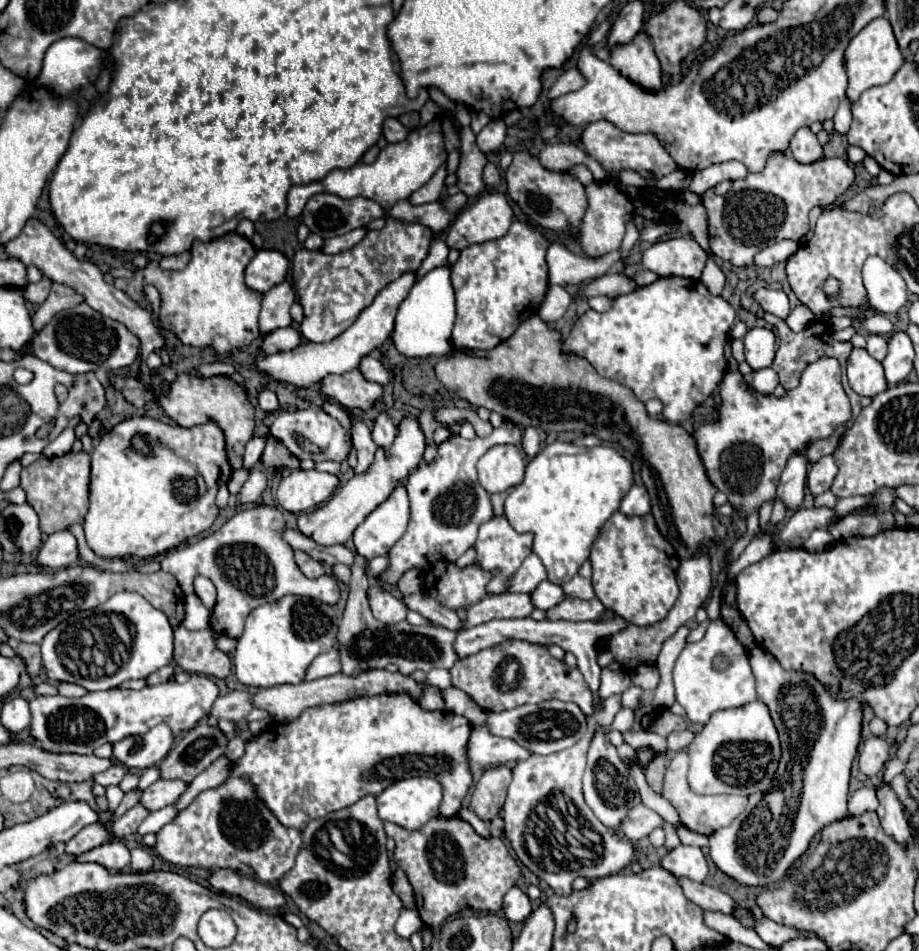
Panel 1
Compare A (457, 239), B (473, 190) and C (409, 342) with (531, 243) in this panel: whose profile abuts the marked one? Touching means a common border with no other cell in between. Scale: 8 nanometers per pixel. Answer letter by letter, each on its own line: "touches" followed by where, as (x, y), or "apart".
A: touches (492, 239)
B: apart
C: touches (454, 309)

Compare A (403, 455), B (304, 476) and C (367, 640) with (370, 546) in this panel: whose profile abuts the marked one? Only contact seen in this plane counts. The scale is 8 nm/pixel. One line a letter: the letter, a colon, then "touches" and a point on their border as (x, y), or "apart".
A: touches (374, 509)
B: apart
C: touches (361, 556)

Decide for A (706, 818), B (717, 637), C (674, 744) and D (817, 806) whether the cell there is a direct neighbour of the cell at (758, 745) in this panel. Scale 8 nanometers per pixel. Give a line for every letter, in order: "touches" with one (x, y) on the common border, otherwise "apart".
A: touches (705, 794)
B: touches (728, 708)
C: touches (692, 741)
D: touches (775, 729)

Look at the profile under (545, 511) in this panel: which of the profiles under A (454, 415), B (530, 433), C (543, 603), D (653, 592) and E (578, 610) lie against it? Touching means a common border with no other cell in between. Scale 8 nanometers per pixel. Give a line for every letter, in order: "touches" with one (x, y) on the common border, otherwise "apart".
A: apart
B: touches (537, 454)
C: touches (553, 582)
D: touches (599, 534)
E: touches (576, 573)

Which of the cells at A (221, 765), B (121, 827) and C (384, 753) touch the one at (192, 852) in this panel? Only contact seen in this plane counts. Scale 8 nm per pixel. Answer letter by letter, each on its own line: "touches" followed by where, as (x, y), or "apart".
A: touches (203, 791)
B: apart
C: touches (264, 803)

